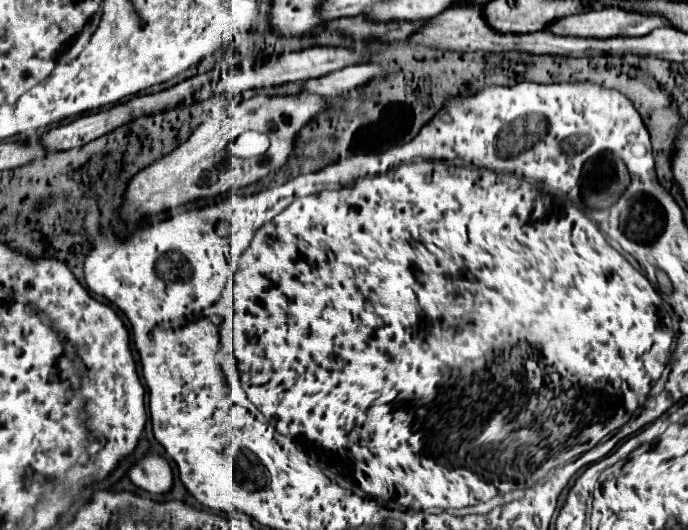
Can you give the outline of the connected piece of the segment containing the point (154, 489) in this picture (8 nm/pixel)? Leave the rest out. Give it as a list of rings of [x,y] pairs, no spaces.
[[[156,454],[140,458],[128,476],[134,486],[146,490],[148,494],[168,494],[174,484],[170,464]]]

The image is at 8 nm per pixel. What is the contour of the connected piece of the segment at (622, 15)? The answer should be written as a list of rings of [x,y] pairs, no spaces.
[[[598,8],[588,14],[572,14],[572,18],[560,18],[552,26],[544,28],[550,34],[580,36],[580,38],[614,38],[614,36],[646,36],[654,28],[668,26],[660,16],[644,16],[626,12],[620,8]]]

